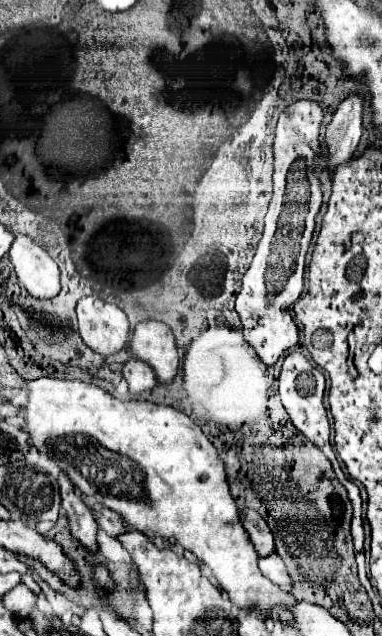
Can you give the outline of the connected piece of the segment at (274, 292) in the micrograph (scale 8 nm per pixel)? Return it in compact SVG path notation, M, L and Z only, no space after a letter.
M297 101L279 115L275 153L275 189L269 211L265 215L265 231L257 245L251 267L243 275L243 287L237 295L237 313L243 325L245 341L255 349L265 365L273 365L283 351L291 349L297 339L297 325L289 315L289 307L303 291L305 255L315 229L315 215L321 207L321 183L317 179L313 159L321 153L319 125L323 109L315 101Z

